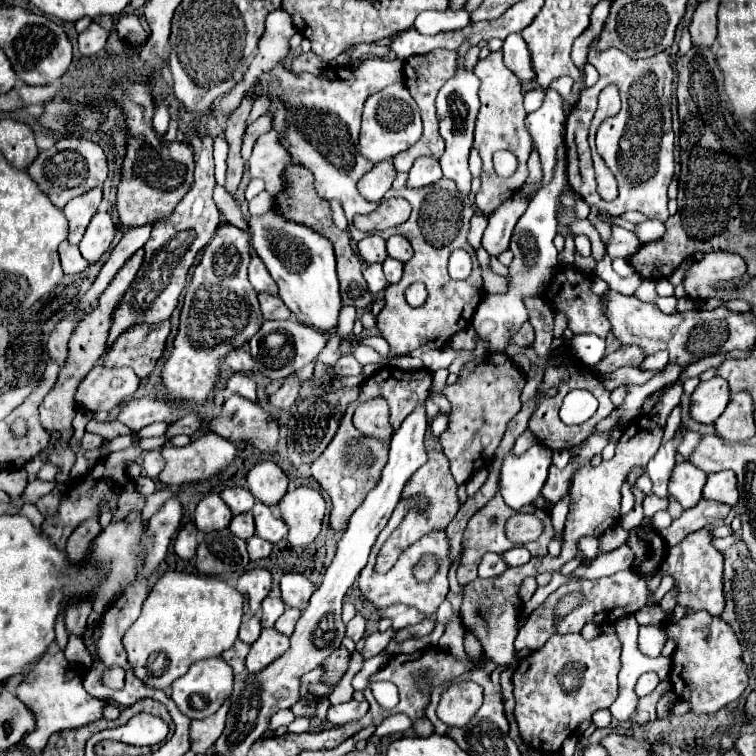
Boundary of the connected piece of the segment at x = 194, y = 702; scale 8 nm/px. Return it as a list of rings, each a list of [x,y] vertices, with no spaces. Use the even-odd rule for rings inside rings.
[[[206,658],[204,662],[194,662],[188,668],[188,674],[172,684],[172,700],[188,718],[208,718],[232,694],[232,678],[234,672],[222,658]]]

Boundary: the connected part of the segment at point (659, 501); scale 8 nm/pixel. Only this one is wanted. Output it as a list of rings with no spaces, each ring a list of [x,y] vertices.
[[[654,494],[645,495],[644,497],[644,516],[654,516],[660,510],[668,510],[670,506],[670,499],[659,498]]]

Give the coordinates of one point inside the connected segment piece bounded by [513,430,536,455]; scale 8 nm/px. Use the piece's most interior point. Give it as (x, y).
(525, 441)

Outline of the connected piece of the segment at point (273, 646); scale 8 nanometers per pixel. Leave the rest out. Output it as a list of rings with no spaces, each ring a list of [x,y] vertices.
[[[262,628],[260,638],[252,644],[252,650],[246,658],[248,672],[262,670],[270,662],[274,662],[280,654],[284,654],[288,646],[290,646],[288,636],[278,634],[278,630],[274,630],[274,628]]]

